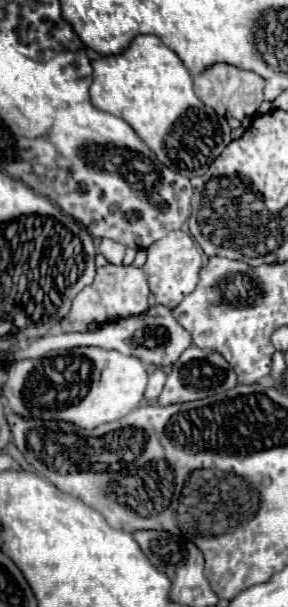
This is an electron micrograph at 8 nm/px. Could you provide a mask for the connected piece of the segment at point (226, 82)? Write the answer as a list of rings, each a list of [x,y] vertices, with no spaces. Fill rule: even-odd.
[[[216,64],[216,66],[208,68],[206,72],[194,76],[196,96],[198,96],[206,106],[214,108],[218,114],[222,114],[222,116],[232,116],[232,118],[238,118],[238,120],[256,114],[258,106],[260,106],[262,100],[264,100],[262,88],[264,88],[264,78],[260,78],[260,76],[254,74],[254,72],[240,70],[240,68],[234,68],[234,66],[228,66],[228,64]]]

